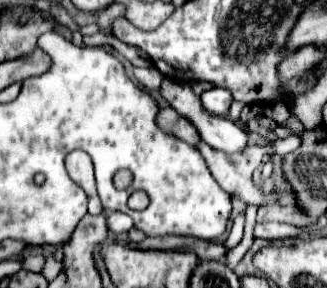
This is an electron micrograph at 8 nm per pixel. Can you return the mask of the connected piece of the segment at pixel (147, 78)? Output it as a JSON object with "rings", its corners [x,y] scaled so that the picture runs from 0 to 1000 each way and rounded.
{"rings":[[[410,233],[410,267],[422,274],[422,288],[453,309],[453,316],[477,316],[502,274],[502,260],[477,240],[428,240],[428,233]]]}

